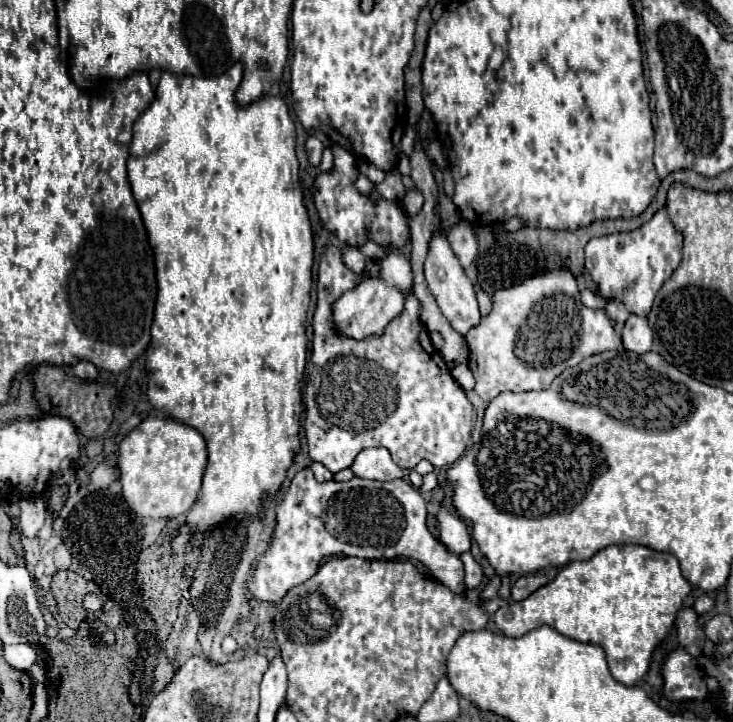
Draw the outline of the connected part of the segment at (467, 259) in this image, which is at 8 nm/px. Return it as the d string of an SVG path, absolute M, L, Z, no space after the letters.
M467 225L467 231L451 231L449 243L451 243L455 255L459 257L461 265L467 269L477 257L477 239L475 239L473 231L469 229L469 225Z

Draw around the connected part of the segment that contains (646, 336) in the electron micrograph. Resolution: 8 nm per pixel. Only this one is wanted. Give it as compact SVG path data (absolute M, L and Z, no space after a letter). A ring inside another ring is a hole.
M629 315L623 327L623 345L627 351L633 351L637 355L643 355L651 351L653 343L653 331L647 323L647 317Z

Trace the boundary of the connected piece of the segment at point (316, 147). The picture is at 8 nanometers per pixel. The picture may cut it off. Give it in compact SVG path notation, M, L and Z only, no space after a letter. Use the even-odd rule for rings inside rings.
M309 137L307 139L307 155L311 165L319 165L321 163L321 153L323 153L323 143L317 137Z

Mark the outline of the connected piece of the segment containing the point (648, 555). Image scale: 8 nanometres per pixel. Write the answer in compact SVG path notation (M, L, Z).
M611 545L601 549L589 561L571 561L557 573L553 581L539 587L525 601L499 607L493 619L495 625L507 637L515 637L515 639L541 625L553 623L553 629L565 637L571 637L581 643L601 645L607 653L611 675L625 685L635 685L649 671L653 651L671 633L677 613L685 607L693 607L691 585L681 575L679 561L673 555L653 551L643 545Z

